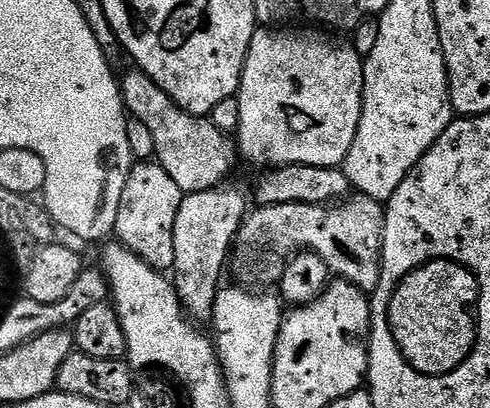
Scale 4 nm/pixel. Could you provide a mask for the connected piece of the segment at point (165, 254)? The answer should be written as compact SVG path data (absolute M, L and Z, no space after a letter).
M152 161L137 162L131 168L124 192L121 193L114 226L117 240L153 269L171 270L175 257L176 213L179 212L183 198L184 192L164 168Z

